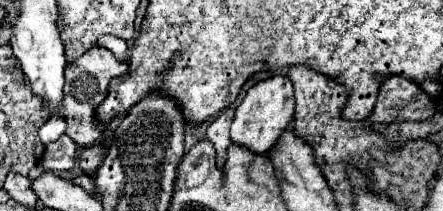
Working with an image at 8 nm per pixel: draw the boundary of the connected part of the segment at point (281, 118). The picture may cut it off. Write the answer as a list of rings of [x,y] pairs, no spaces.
[[[273,76],[261,80],[247,92],[243,102],[237,106],[229,136],[235,144],[247,148],[249,152],[267,154],[275,146],[275,140],[279,140],[279,136],[283,134],[283,128],[289,128],[289,124],[293,122],[293,114],[295,114],[295,98],[291,80],[287,76]]]

